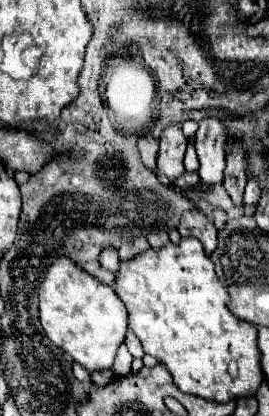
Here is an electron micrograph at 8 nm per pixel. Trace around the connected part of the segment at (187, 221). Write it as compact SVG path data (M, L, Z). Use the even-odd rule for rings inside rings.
M189 210L189 212L183 212L181 216L181 222L179 222L179 234L183 238L197 238L201 240L203 248L205 248L205 254L211 254L215 250L215 244L217 244L217 228L215 224L199 210Z

